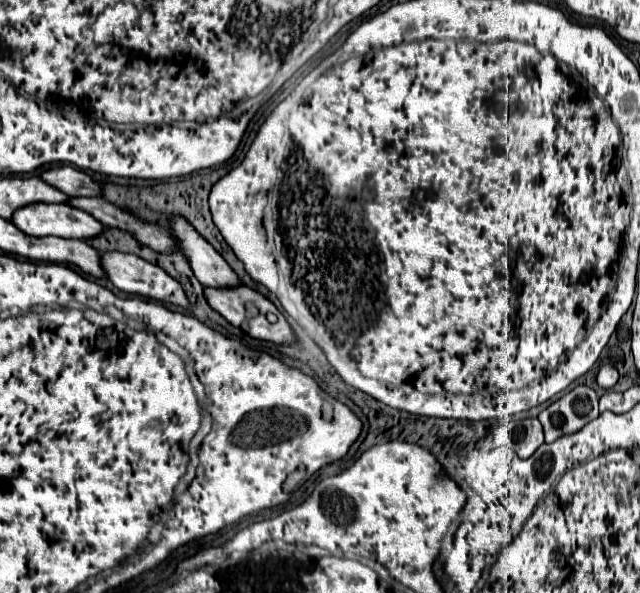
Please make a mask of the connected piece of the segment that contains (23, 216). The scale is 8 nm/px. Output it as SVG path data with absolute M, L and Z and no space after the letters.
M37 202L17 210L13 222L29 236L57 236L69 240L89 240L105 230L99 220L71 204Z

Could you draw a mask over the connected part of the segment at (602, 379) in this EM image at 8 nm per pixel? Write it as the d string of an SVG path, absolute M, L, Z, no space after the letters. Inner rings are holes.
M606 364L601 366L601 370L597 374L597 384L601 388L609 390L609 388L613 388L617 384L617 380L619 380L619 372L613 365Z

